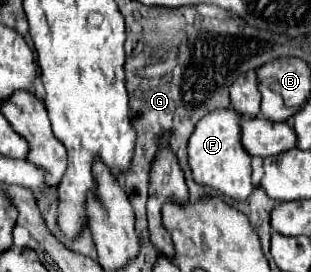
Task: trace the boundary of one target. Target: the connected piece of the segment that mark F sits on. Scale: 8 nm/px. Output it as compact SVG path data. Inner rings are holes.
M217 108L205 114L189 138L187 154L195 182L207 184L235 200L245 200L253 192L251 156L241 144L241 114L233 108Z

